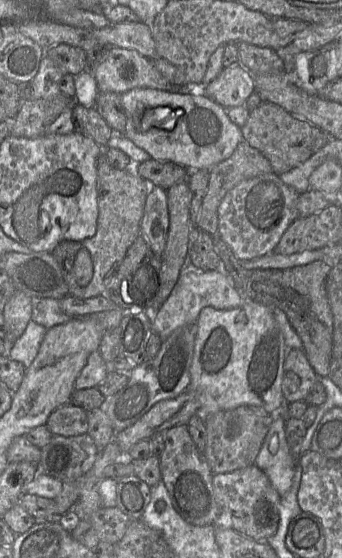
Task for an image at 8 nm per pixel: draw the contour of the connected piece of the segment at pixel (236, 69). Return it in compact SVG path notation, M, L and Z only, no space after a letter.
M232 65L204 87L204 92L225 109L245 105L256 90L254 75L242 65Z

